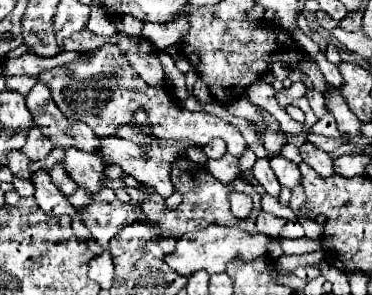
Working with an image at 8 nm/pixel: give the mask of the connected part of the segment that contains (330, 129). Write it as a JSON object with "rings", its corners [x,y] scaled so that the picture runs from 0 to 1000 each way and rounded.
{"rings":[[[887,380],[866,407],[855,407],[855,420],[839,441],[844,441],[844,454],[860,454],[860,461],[914,468],[914,447],[909,447],[909,434],[898,420],[898,393],[887,393]]]}

